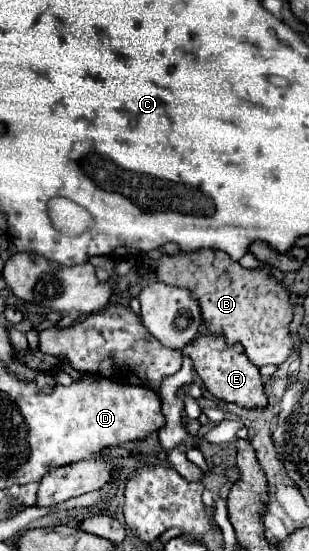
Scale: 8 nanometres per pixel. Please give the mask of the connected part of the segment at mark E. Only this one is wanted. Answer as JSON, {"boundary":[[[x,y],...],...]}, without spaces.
{"boundary":[[[200,336],[188,348],[182,350],[194,362],[196,374],[202,378],[204,386],[222,402],[232,402],[242,408],[266,408],[268,398],[264,394],[264,382],[260,378],[260,370],[248,360],[244,354],[244,346],[226,344],[224,338]]]}

